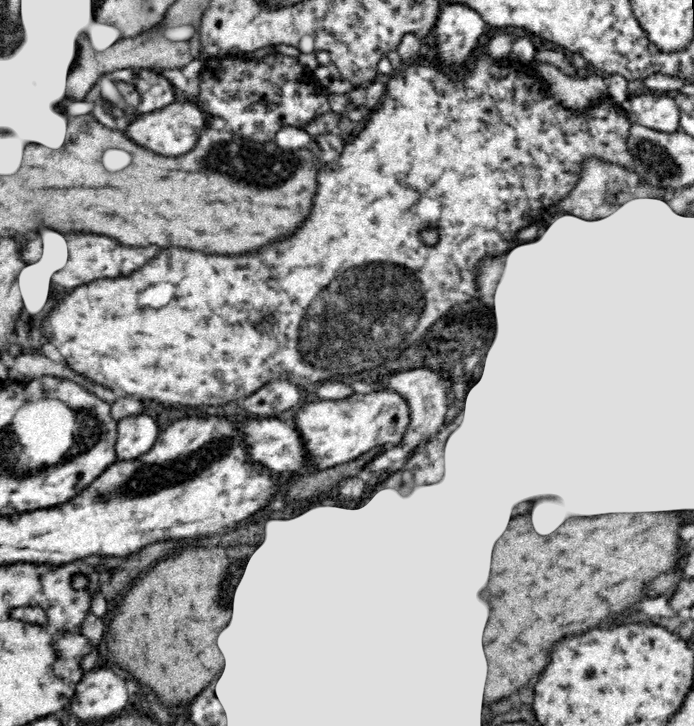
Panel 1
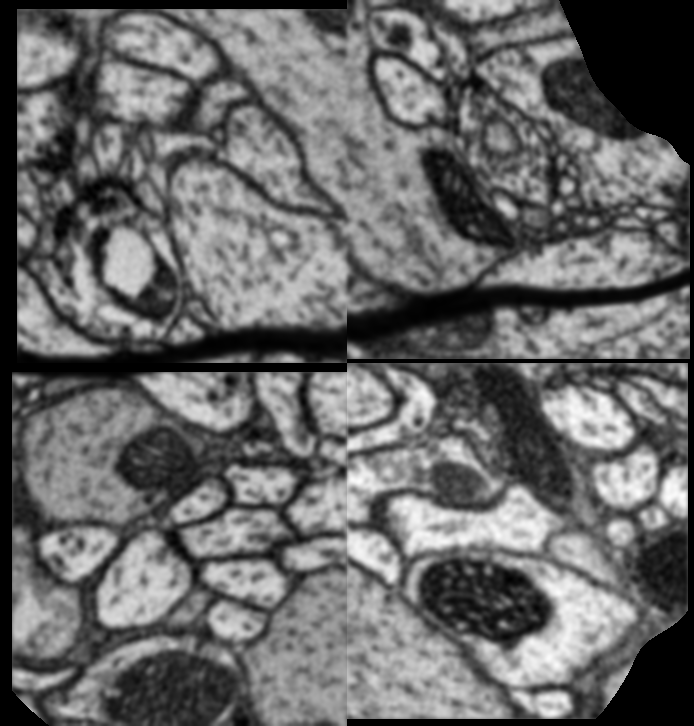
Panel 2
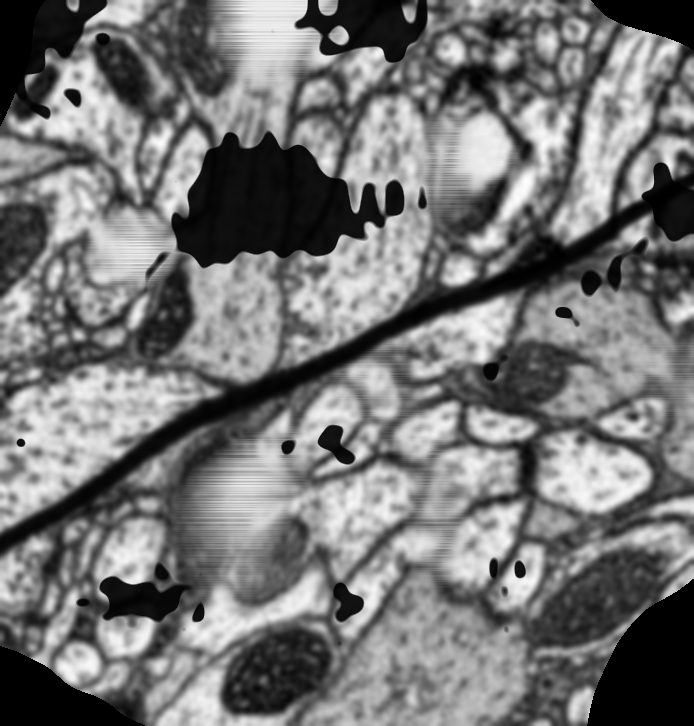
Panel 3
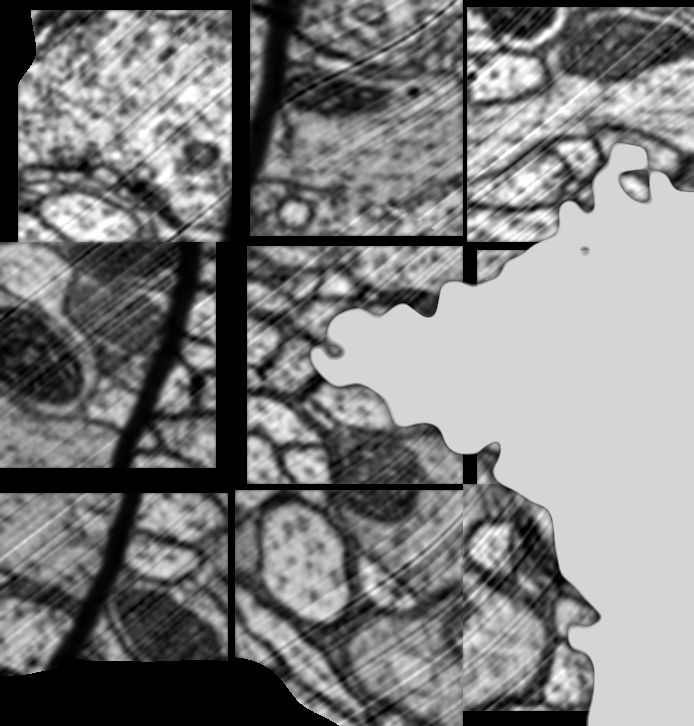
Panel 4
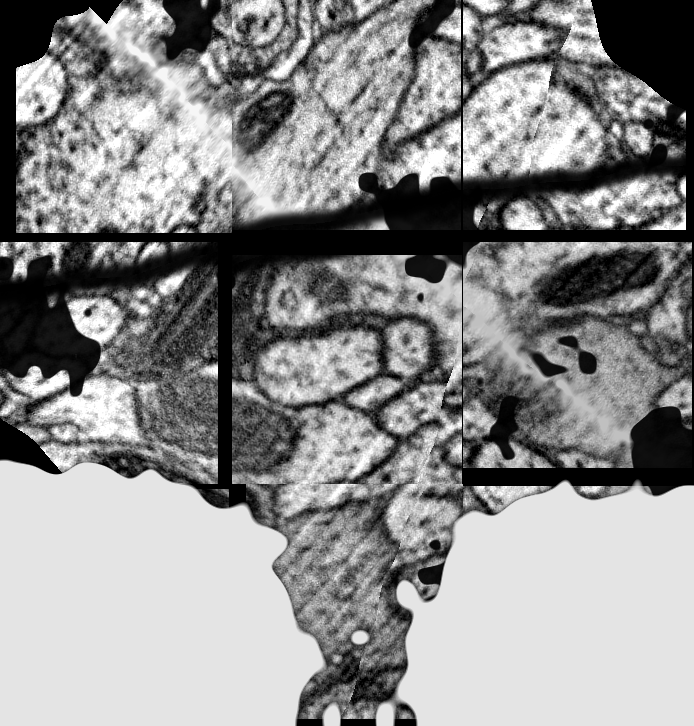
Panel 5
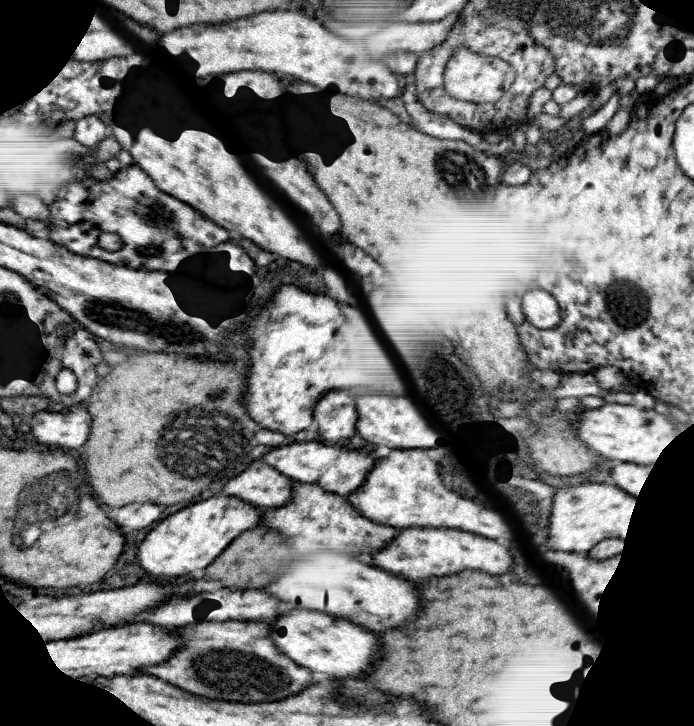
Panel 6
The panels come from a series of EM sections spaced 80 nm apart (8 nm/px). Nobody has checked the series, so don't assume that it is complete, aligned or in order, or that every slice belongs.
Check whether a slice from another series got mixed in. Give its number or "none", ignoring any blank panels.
none

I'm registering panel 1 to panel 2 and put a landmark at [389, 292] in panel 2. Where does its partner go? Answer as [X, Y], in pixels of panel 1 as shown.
[272, 264]

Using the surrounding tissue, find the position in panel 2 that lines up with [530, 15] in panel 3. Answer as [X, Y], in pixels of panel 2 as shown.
[25, 163]

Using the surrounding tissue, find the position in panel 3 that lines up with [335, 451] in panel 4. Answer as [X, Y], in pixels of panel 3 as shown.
[467, 396]

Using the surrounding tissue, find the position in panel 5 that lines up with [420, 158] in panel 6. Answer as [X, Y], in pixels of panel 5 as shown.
[300, 97]

